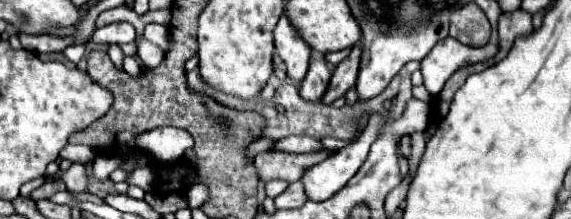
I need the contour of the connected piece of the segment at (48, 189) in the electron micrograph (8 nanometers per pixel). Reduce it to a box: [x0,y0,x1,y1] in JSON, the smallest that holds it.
[31,180,65,200]

